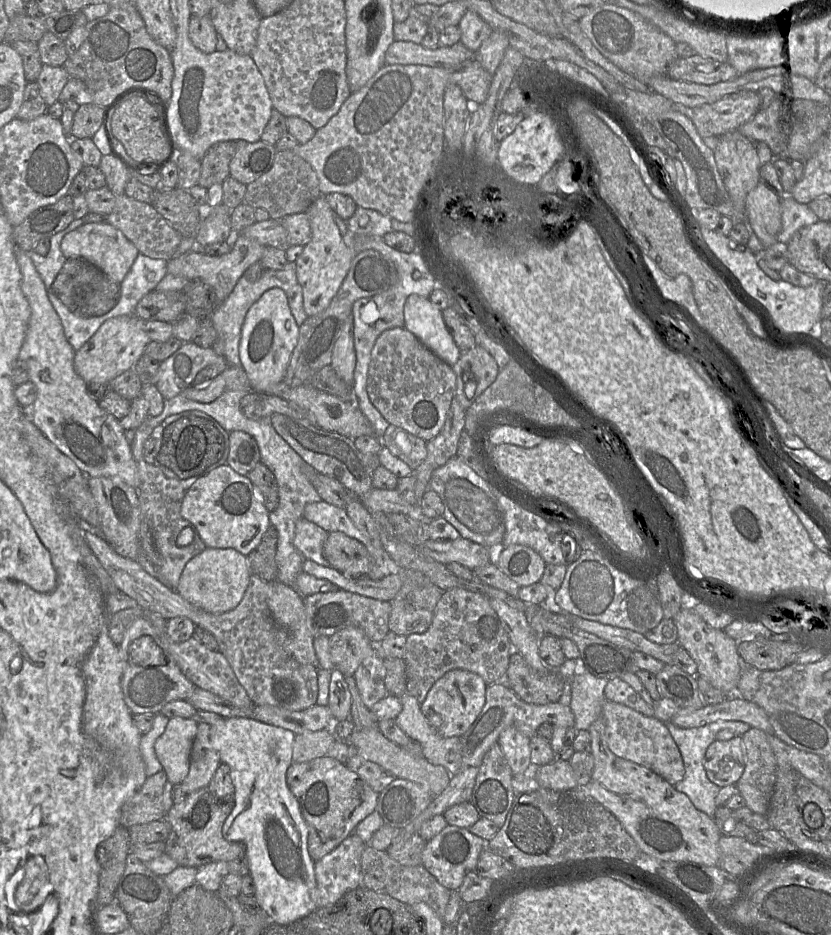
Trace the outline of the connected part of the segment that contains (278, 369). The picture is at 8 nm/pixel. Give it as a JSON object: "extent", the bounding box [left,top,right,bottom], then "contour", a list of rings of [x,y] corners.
{"extent":[239,288,299,392],"contour":[[[281,288],[267,290],[249,308],[241,329],[239,357],[253,391],[264,392],[284,380],[298,334],[299,326],[291,313],[287,295]]]}

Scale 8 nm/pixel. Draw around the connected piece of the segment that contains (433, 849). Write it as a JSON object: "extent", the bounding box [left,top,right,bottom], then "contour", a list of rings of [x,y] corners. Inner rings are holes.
{"extent":[421,825,485,890],"contour":[[[447,825],[440,833],[427,841],[422,852],[421,865],[448,890],[458,890],[465,875],[474,871],[480,853],[485,849],[485,841],[467,828]]]}

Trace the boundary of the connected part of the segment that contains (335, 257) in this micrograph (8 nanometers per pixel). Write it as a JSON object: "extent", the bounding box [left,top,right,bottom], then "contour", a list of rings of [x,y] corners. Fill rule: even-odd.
{"extent":[296,195,354,317],"contour":[[[326,195],[319,196],[305,212],[308,216],[312,238],[296,260],[296,274],[303,292],[303,306],[308,317],[324,311],[337,294],[345,279],[354,251],[345,243],[333,218],[333,210]]]}

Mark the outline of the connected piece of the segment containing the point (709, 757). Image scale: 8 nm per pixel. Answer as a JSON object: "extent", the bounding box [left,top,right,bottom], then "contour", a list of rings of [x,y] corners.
{"extent":[703,736,745,787],"contour":[[[741,736],[713,741],[705,752],[703,766],[707,778],[719,787],[736,784],[745,769]]]}

